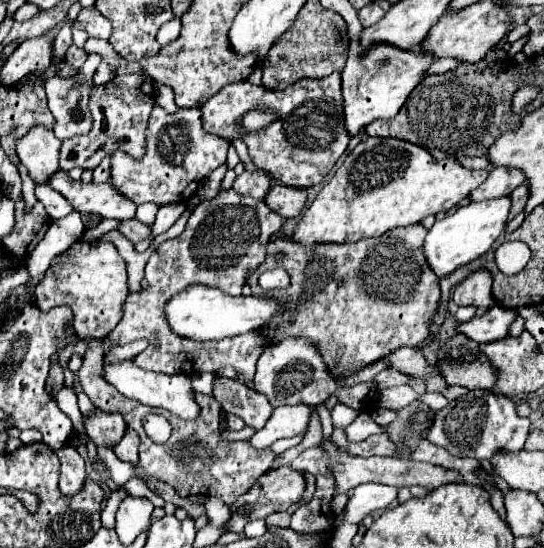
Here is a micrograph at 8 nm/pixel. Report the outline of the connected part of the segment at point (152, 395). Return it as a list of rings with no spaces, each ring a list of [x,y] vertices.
[[[126,360],[126,362],[118,362],[118,364],[104,364],[102,378],[106,382],[110,382],[114,388],[118,388],[118,392],[122,392],[128,398],[138,400],[140,404],[166,408],[166,410],[170,410],[172,414],[176,414],[180,418],[198,416],[198,404],[194,402],[194,392],[192,392],[192,386],[190,386],[190,378],[184,376],[184,374],[174,374],[174,376],[156,374],[156,372],[142,370],[134,362]]]

